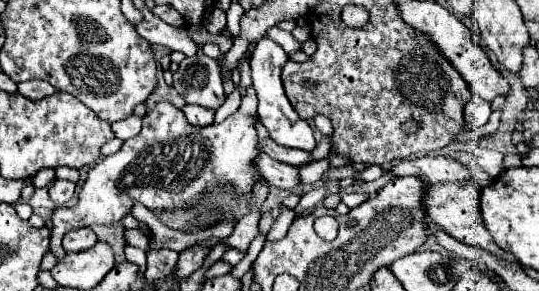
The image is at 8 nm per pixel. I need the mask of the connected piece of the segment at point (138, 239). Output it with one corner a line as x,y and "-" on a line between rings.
125,229
125,241
133,247
139,247
141,251
149,251
149,237
143,235
139,229

